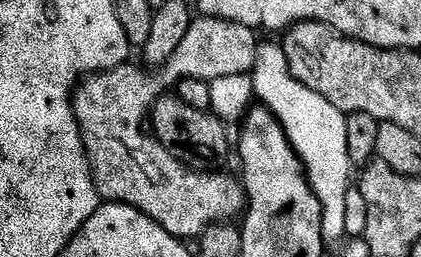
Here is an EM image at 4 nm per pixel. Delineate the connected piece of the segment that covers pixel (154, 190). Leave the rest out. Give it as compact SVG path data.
M194 17L187 36L183 36L183 44L175 48L175 56L167 60L156 72L148 69L140 70L134 64L116 66L114 70L102 70L99 74L88 75L78 85L73 95L73 111L83 136L85 155L89 157L89 167L93 173L93 182L97 185L97 193L105 202L122 202L131 208L141 210L155 224L159 224L171 236L182 240L200 239L205 229L218 224L229 224L240 219L247 209L245 187L226 172L202 172L163 148L156 138L150 136L141 125L146 125L151 114L151 107L162 97L168 88L176 87L187 76L203 76L208 83L219 76L239 76L248 74L257 63L259 45L258 31L247 28L243 24L235 24L218 18Z

